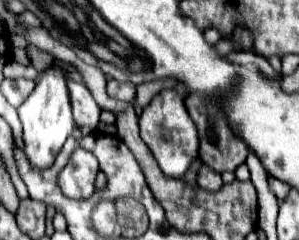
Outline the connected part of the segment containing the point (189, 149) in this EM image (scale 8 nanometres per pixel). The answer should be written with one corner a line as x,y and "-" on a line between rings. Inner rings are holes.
164,89
152,97
152,101
144,107
140,119
140,135
146,141
148,149
152,151
156,163
160,165
162,173
168,177
182,177
190,167
192,159
198,155
198,133
196,125
192,123
184,99
174,89

